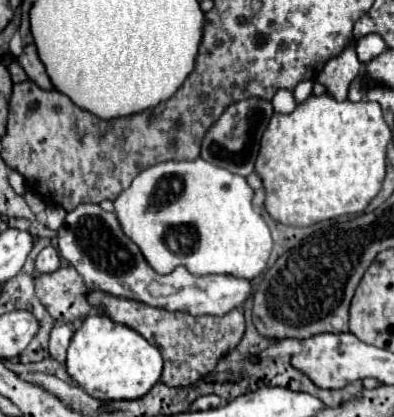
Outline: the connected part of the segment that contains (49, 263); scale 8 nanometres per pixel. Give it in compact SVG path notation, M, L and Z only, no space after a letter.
M49 245L49 247L45 247L37 255L37 259L35 259L35 271L43 275L43 273L53 273L57 269L59 269L59 253Z

